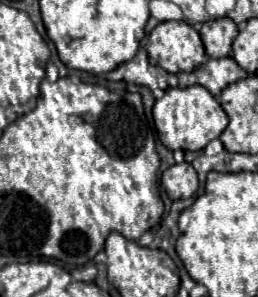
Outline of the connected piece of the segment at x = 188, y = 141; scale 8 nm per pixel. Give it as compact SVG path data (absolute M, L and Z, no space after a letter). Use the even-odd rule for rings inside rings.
M202 85L192 87L174 87L166 89L164 97L154 103L154 125L158 131L160 141L168 149L182 149L182 151L200 151L206 147L208 141L216 139L228 125L228 115L220 107L218 99L204 89Z

